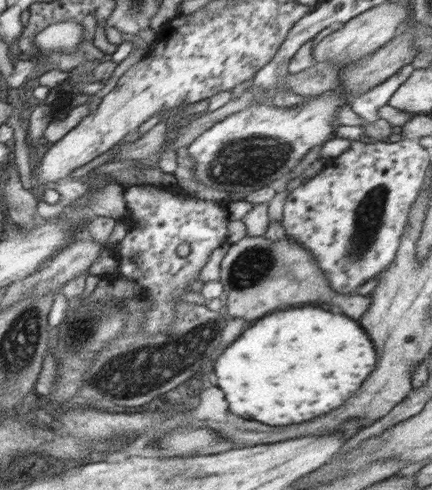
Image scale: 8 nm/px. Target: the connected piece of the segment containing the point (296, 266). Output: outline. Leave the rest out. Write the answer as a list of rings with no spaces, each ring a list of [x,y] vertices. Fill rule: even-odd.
[[[264,235],[241,238],[230,244],[219,270],[218,281],[223,285],[222,311],[228,319],[255,320],[271,310],[283,310],[295,304],[329,302],[341,309],[341,314],[358,320],[369,308],[368,296],[341,295],[333,291],[310,252],[286,235],[281,240],[269,240]]]

